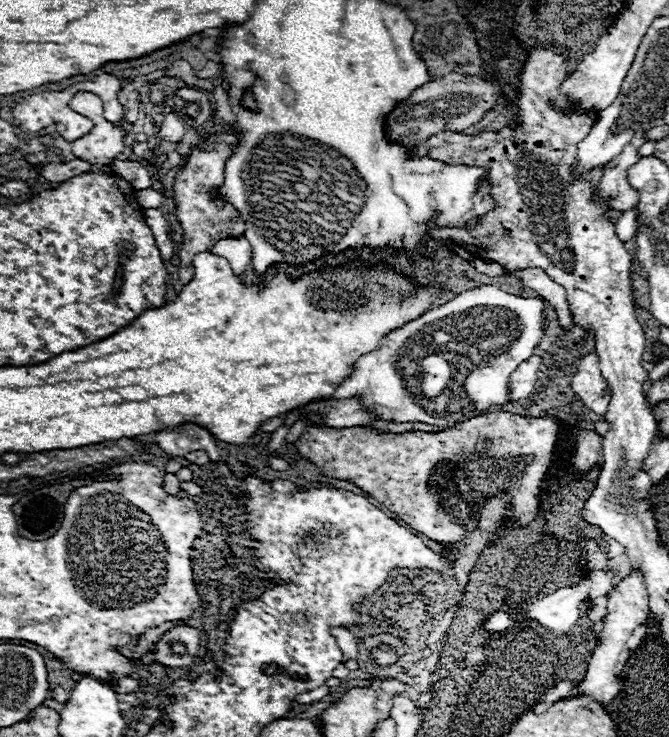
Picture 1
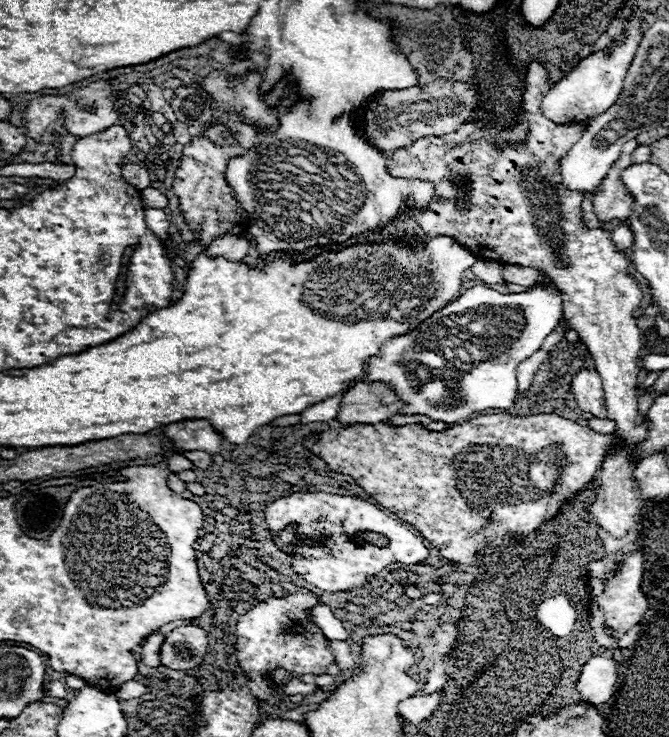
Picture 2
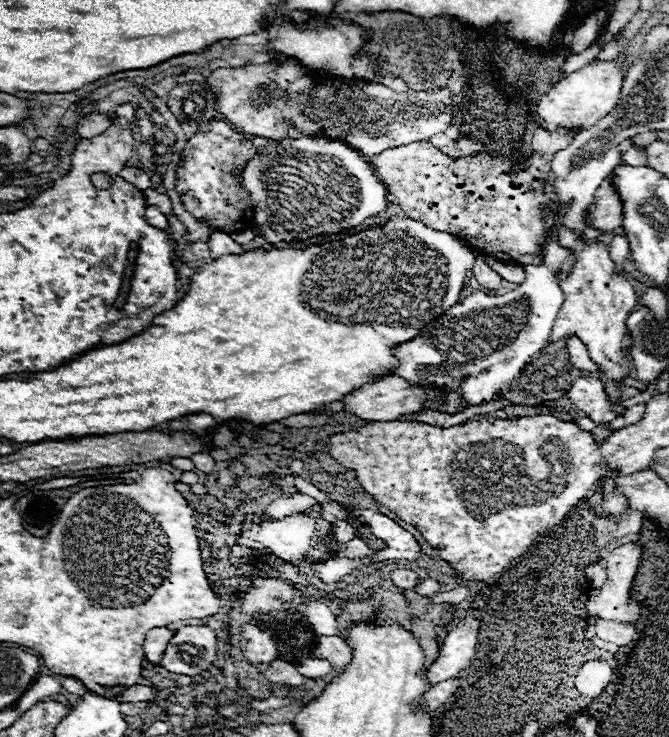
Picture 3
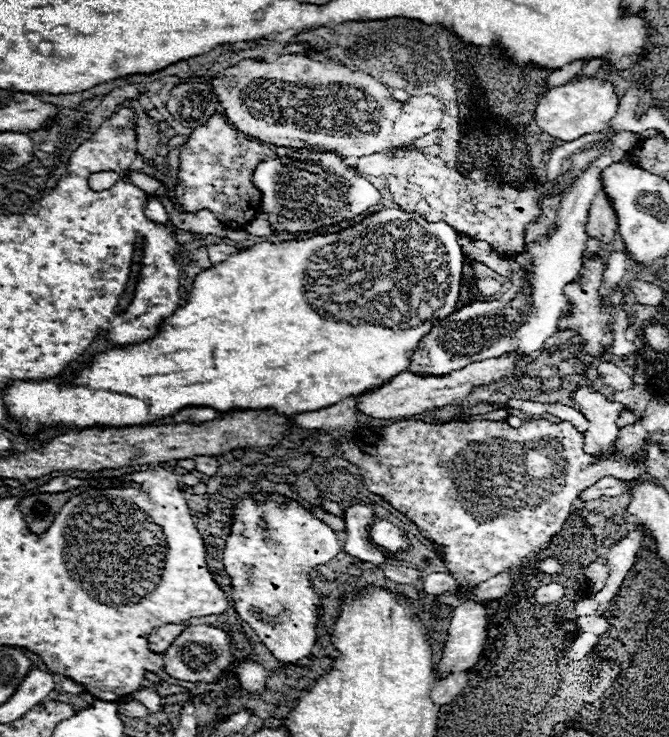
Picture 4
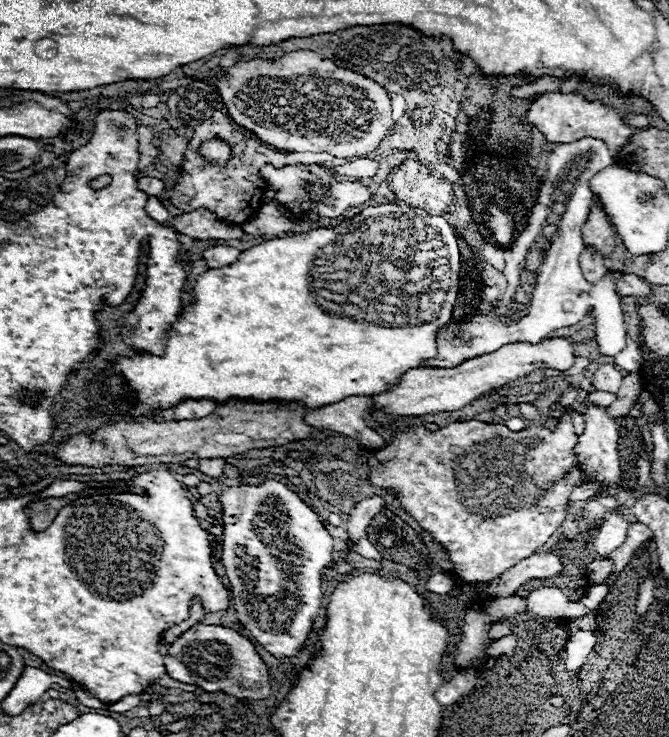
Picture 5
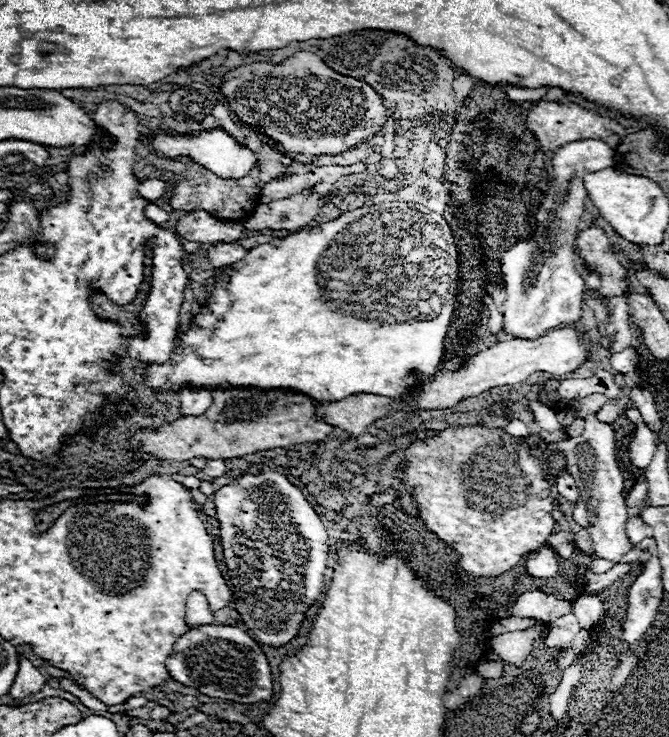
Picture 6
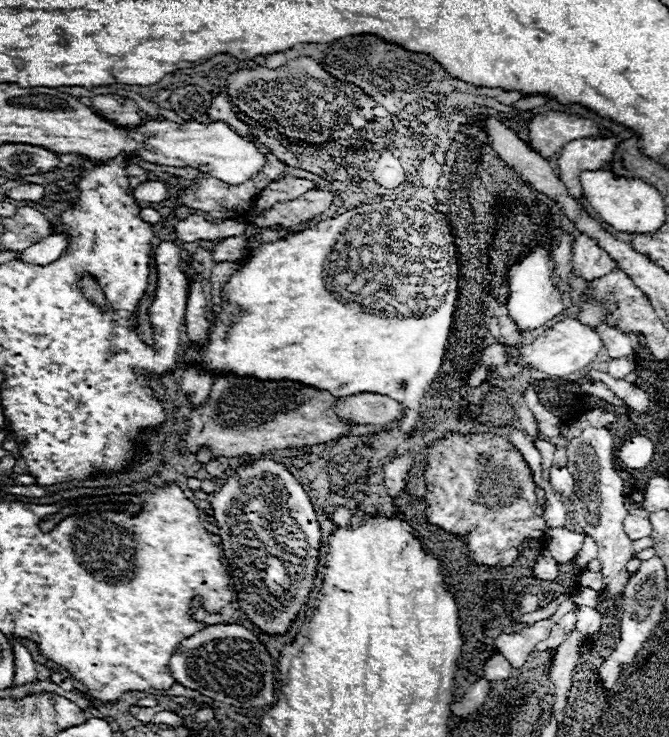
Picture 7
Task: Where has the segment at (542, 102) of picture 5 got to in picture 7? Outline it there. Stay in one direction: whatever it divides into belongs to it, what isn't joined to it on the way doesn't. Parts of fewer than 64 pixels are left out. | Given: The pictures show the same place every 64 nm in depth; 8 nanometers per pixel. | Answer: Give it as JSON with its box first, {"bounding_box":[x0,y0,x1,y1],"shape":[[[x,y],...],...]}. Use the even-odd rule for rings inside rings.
{"bounding_box":[528,112,604,160],"shape":[[[540,112],[528,122],[532,150],[550,160],[562,146],[576,138],[600,138],[604,128],[590,118],[566,114],[566,112]]]}

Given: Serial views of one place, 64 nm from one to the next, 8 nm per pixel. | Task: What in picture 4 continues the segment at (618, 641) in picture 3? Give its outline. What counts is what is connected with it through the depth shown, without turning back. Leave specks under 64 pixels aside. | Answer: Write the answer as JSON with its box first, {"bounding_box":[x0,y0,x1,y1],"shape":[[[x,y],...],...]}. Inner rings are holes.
{"bounding_box":[578,616,611,636],"shape":[[[582,616],[578,617],[579,632],[591,632],[598,636],[606,635],[611,625],[602,617]]]}

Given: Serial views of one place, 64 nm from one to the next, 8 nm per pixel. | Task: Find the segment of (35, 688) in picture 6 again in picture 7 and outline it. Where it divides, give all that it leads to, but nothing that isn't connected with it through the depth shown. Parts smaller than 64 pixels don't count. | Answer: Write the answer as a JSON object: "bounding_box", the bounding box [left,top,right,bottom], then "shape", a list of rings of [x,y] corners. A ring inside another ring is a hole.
{"bounding_box":[12,642,38,686],"shape":[[[12,642],[12,648],[14,648],[14,664],[16,664],[14,684],[22,686],[22,684],[38,682],[38,674],[34,670],[34,660],[32,660],[30,652],[20,642]]]}

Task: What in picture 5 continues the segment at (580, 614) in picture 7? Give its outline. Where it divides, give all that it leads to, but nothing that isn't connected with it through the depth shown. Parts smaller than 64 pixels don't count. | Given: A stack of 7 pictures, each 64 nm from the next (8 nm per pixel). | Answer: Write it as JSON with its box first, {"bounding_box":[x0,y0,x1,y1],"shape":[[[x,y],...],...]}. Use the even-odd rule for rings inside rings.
{"bounding_box":[580,586,606,610],"shape":[[[592,586],[592,588],[588,588],[586,596],[580,602],[586,604],[588,608],[592,608],[592,610],[598,610],[604,594],[606,594],[606,586]]]}

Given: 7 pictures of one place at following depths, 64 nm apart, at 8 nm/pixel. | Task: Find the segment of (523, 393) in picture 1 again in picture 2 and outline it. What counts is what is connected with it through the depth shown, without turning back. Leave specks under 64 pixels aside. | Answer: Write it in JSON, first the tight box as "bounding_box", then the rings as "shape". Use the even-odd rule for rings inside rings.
{"bounding_box":[516,324,564,392],"shape":[[[558,324],[558,332],[552,332],[550,338],[544,340],[542,348],[538,352],[520,363],[516,373],[518,392],[525,392],[530,388],[533,377],[539,370],[539,366],[548,358],[552,346],[556,342],[560,342],[562,336],[564,336],[564,328],[562,328],[562,324]]]}

